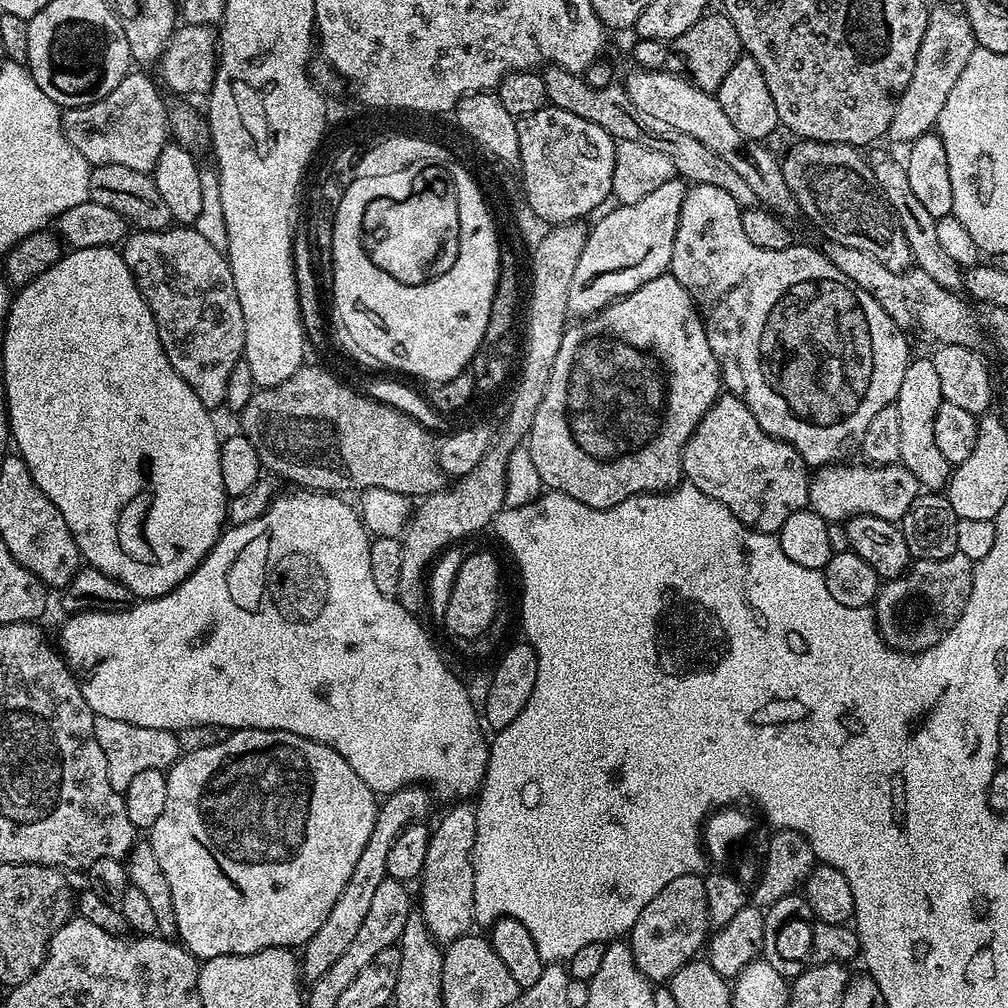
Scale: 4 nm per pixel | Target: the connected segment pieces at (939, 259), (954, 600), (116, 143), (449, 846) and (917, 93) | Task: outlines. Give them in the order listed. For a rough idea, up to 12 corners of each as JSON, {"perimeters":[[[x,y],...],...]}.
{"perimeters":[[[866,156],[910,242],[913,265],[960,292],[964,272],[938,243],[903,163]],[[916,560],[879,585],[876,627],[898,652],[958,622],[974,562]],[[136,71],[106,98],[63,109],[89,165],[151,173],[170,112]],[[476,810],[431,829],[418,911],[447,946],[474,924]],[[959,7],[929,11],[914,74],[887,139],[908,146],[935,129],[970,54]]]}

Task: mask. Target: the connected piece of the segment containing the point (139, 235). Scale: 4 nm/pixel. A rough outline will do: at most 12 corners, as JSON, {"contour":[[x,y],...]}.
{"contour":[[194,226],[122,255],[170,366],[209,410],[243,357],[227,255]]}

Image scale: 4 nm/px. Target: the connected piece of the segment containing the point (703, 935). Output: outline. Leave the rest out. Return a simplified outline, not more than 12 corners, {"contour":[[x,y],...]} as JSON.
{"contour":[[704,876],[674,878],[638,914],[634,962],[667,982],[709,936]]}

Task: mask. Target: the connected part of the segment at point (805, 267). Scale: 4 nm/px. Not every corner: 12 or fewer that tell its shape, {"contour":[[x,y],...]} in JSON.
{"contour":[[692,184],[670,274],[722,384],[813,469],[909,337],[819,247]]}

